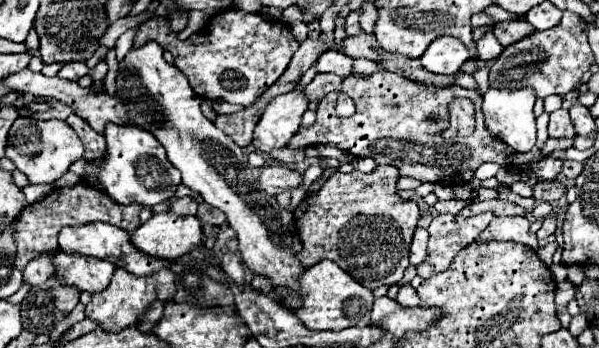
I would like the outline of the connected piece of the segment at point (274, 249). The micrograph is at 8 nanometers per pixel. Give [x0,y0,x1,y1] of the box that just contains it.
[115,42,305,308]

